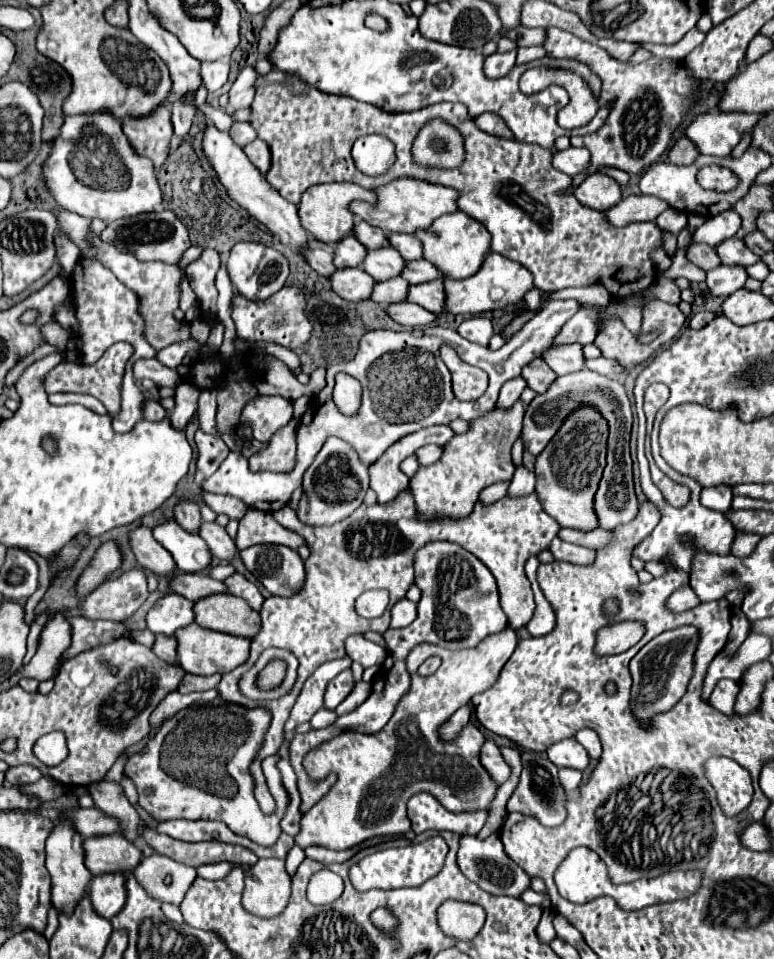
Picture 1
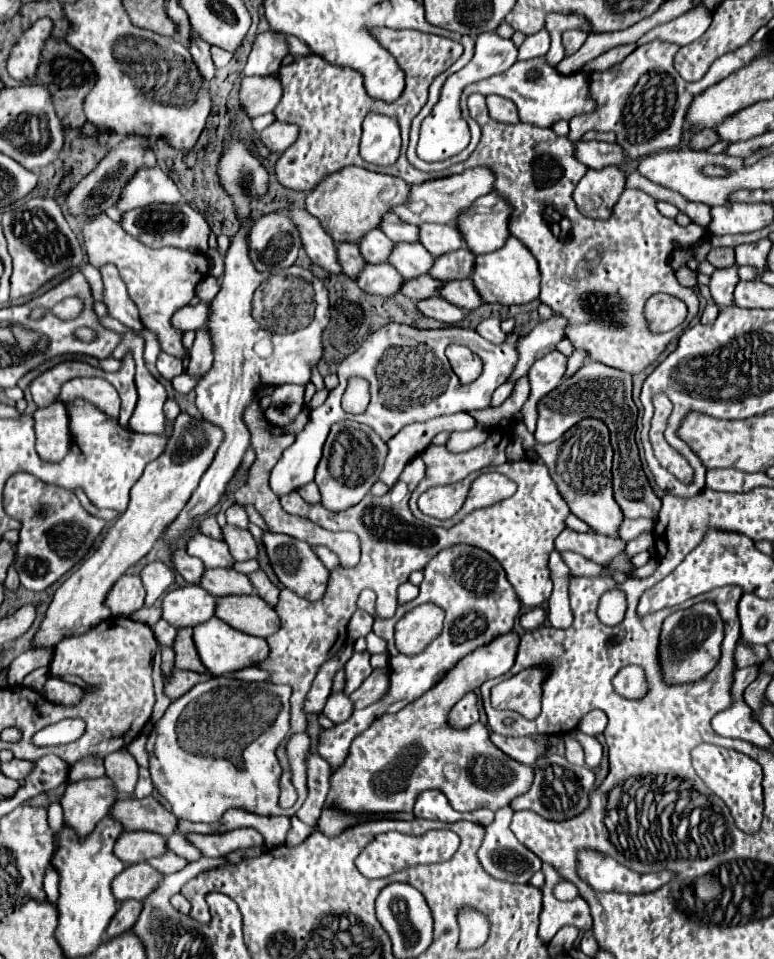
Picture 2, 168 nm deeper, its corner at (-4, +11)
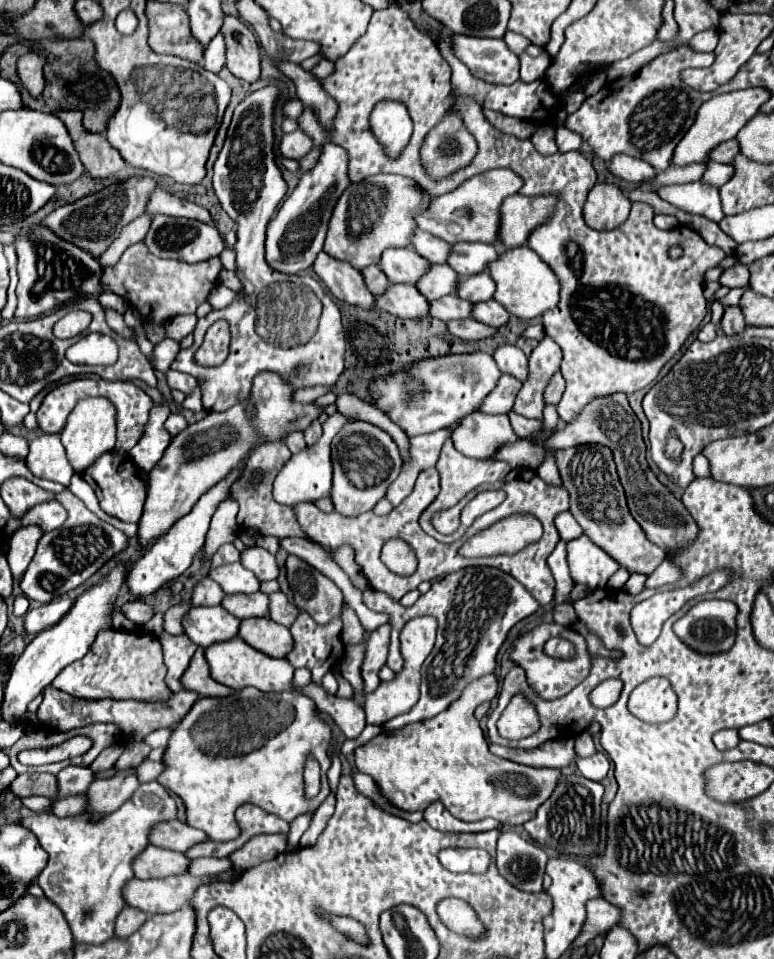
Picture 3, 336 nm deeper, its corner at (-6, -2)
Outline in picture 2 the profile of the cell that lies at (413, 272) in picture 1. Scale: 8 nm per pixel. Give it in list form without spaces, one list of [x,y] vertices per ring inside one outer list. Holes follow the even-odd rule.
[[[457,249],[453,253],[445,253],[441,257],[435,257],[429,275],[439,281],[451,281],[451,279],[467,279],[473,269],[473,255],[469,249]]]

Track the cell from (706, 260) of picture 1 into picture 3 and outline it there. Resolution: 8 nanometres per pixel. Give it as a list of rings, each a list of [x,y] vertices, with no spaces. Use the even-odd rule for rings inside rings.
[[[745,264],[727,268],[723,276],[719,278],[719,282],[721,286],[727,286],[727,288],[747,288],[749,286],[749,268]]]

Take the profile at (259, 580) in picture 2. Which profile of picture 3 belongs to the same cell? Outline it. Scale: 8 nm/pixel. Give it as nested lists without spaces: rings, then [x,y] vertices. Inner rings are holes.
[[[275,592],[275,594],[271,594],[269,598],[271,598],[269,616],[271,616],[277,624],[283,624],[283,626],[289,628],[289,626],[295,622],[295,618],[299,616],[299,608],[297,608],[295,604],[291,604],[283,592]]]

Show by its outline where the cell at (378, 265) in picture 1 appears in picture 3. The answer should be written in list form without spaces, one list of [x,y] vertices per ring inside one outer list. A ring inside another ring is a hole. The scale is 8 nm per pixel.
[[[433,264],[431,274],[427,274],[427,278],[423,278],[423,282],[419,282],[417,290],[427,300],[439,300],[447,294],[455,294],[457,286],[459,286],[459,280],[461,280],[459,274],[451,266]]]

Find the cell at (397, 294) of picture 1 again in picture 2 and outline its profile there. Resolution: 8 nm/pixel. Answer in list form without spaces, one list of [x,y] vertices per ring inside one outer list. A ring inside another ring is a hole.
[[[421,275],[421,277],[415,277],[415,279],[409,279],[409,281],[403,281],[401,285],[401,293],[413,301],[419,301],[419,299],[427,299],[427,297],[433,297],[437,295],[441,287],[441,281],[429,277],[429,275]]]

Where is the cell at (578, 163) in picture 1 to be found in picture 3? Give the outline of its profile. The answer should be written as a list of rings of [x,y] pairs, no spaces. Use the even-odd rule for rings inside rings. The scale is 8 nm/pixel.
[[[617,154],[615,158],[611,158],[607,162],[607,166],[615,176],[619,176],[627,182],[633,182],[633,184],[641,184],[641,182],[647,182],[657,176],[657,170],[649,162],[631,158],[631,156],[623,156],[623,154]]]

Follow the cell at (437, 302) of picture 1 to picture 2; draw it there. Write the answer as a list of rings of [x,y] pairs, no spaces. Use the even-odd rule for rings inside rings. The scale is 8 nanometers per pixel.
[[[457,279],[457,281],[443,281],[441,289],[439,289],[439,295],[461,307],[461,309],[475,309],[479,305],[483,305],[481,297],[477,295],[477,291],[473,289],[473,283],[469,279]]]

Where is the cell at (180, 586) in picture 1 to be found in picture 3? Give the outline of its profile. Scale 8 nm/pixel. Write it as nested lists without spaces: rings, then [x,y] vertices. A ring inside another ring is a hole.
[[[259,592],[259,594],[229,594],[225,596],[221,604],[227,612],[239,616],[241,620],[245,618],[259,618],[269,614],[269,596]]]

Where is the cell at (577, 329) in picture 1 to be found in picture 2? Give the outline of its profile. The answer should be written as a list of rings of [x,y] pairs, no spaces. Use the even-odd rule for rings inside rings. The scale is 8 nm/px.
[[[553,313],[551,319],[547,321],[539,321],[531,333],[527,333],[521,341],[519,341],[519,353],[521,353],[521,361],[517,363],[513,375],[509,379],[521,379],[523,375],[527,375],[529,367],[541,359],[543,355],[555,351],[555,345],[565,339],[565,329],[567,329],[569,321],[565,317],[561,317],[559,313]]]

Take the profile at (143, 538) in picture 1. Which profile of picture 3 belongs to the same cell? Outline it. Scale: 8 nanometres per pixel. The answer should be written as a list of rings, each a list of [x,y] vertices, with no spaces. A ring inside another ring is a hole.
[[[203,578],[201,582],[195,584],[191,602],[193,602],[193,606],[219,606],[223,598],[225,598],[223,588],[215,580]]]

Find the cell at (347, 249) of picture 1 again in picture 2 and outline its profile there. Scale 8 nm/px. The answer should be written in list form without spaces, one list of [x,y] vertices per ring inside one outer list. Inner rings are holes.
[[[371,229],[357,245],[365,263],[385,263],[393,249],[393,241],[389,241],[379,229]]]

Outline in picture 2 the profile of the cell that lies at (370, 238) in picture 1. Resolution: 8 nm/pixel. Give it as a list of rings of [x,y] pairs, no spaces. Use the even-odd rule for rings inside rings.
[[[385,213],[383,219],[381,219],[381,225],[379,229],[395,243],[399,241],[409,241],[409,243],[415,243],[417,241],[417,227],[409,225],[409,223],[403,223],[399,217],[395,217],[395,213]]]

